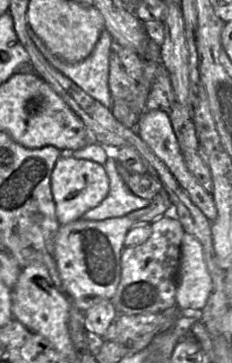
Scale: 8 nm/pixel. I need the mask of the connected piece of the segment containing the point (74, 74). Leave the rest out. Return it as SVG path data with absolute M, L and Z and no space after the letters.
M105 27L91 53L84 60L74 64L62 63L32 32L29 37L50 65L104 106L112 107L114 101L108 86L109 58L116 42Z

